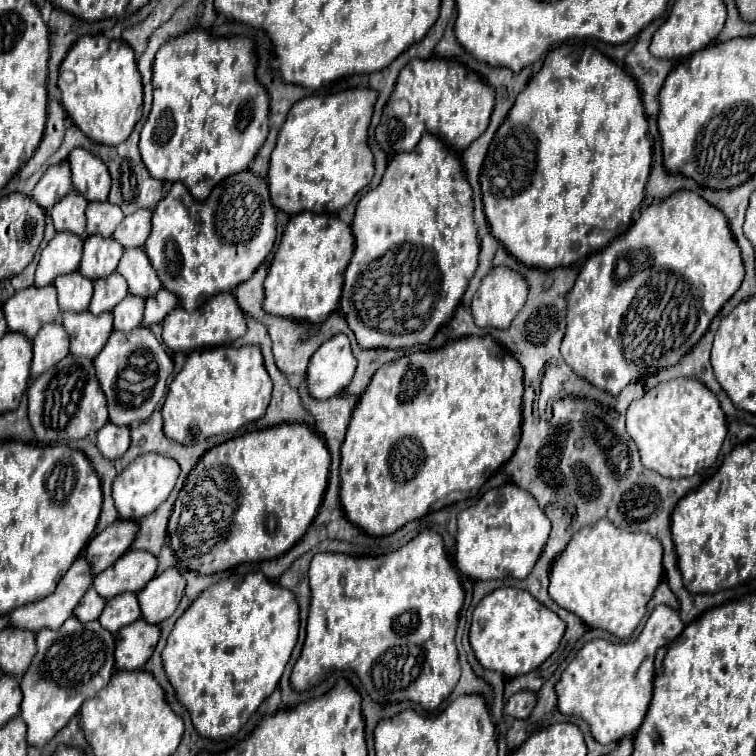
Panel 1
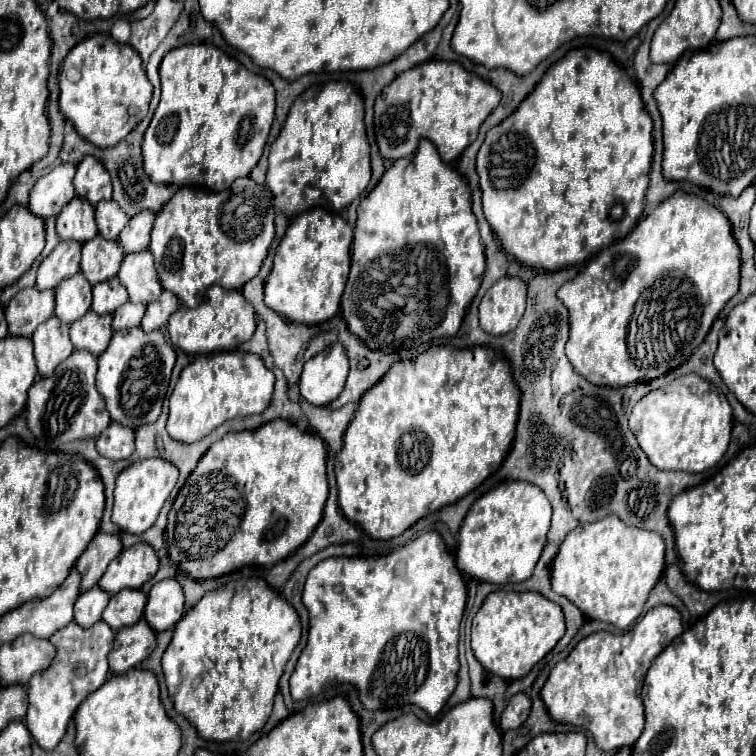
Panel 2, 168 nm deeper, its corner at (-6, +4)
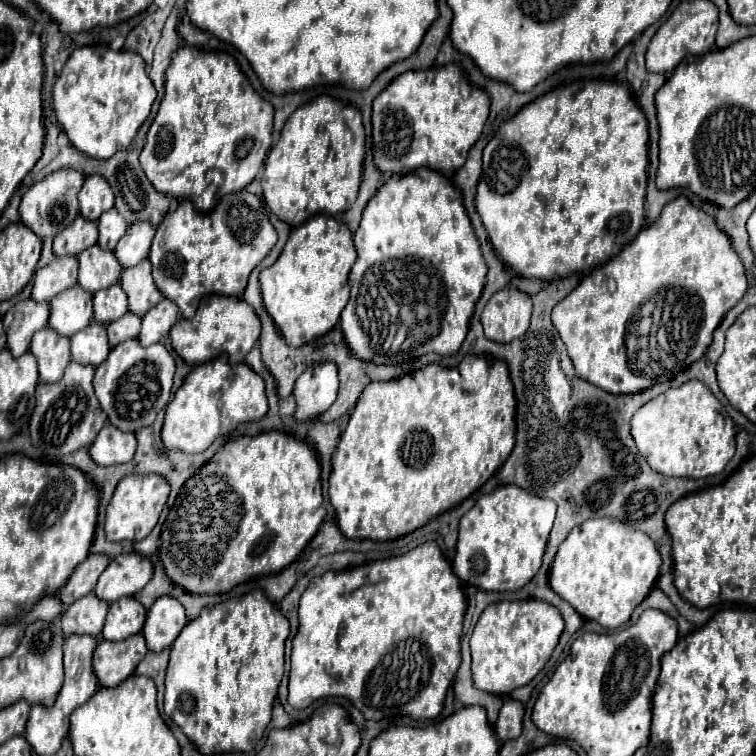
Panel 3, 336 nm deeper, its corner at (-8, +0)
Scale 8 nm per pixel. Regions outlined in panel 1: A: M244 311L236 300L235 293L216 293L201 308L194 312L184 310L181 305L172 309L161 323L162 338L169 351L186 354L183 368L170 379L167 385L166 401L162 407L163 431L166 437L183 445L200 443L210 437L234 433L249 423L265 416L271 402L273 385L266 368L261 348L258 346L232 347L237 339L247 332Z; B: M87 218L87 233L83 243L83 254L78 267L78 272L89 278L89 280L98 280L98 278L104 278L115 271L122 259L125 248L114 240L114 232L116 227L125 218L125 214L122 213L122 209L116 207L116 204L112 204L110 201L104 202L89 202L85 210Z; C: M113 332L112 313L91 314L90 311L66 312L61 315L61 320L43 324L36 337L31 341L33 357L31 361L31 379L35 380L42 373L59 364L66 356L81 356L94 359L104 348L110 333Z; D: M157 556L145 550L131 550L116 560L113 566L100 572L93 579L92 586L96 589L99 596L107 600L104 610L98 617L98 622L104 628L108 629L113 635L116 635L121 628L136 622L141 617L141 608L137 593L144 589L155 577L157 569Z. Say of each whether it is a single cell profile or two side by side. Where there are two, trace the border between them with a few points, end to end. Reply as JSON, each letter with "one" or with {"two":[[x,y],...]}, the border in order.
{"A":{"two":[[231,345],[198,347],[186,354]]},"B":{"two":[[86,235],[98,234],[104,237],[112,237]]},"C":{"two":[[61,319],[68,337],[69,354]]},"D":{"two":[[136,593],[123,591],[114,597],[110,597],[107,601]]}}

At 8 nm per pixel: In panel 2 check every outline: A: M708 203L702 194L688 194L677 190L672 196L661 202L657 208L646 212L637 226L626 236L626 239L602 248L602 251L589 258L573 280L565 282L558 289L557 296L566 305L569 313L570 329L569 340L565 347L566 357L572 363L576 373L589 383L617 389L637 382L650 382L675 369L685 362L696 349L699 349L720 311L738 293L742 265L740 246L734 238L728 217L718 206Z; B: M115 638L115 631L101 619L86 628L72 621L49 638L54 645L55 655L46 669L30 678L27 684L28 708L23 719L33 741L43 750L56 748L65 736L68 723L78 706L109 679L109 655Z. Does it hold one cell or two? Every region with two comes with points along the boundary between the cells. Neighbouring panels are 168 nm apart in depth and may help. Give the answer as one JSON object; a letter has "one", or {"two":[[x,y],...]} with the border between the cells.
{"A":"one","B":"one"}

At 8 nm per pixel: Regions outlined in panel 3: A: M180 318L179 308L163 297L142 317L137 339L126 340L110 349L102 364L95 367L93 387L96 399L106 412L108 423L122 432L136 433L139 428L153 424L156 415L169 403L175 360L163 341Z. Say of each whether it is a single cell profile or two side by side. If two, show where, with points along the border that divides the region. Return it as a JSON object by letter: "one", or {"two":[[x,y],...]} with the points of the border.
{"A":{"two":[[137,339],[145,346],[156,342],[162,343]]}}

